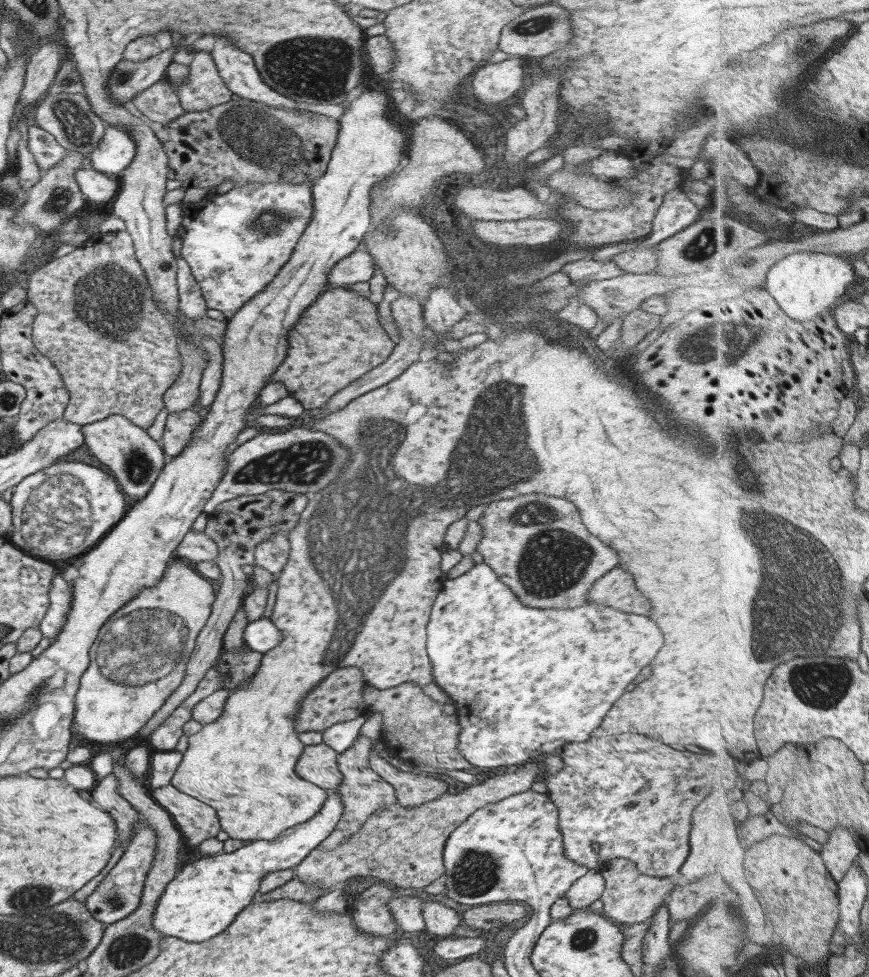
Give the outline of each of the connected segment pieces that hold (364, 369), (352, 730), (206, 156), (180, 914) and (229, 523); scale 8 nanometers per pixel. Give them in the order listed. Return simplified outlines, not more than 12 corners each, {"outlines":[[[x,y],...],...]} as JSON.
{"outlines":[[[322,293],[269,383],[306,410],[386,361],[378,305]],[[367,711],[350,722],[330,725],[323,743],[339,754],[356,742]],[[245,98],[155,128],[168,178],[315,182],[339,121]],[[337,789],[274,840],[183,865],[152,925],[206,942],[297,867],[344,813]],[[272,490],[220,504],[205,534],[222,575],[184,680],[136,732],[148,742],[224,651],[254,547],[298,525],[309,496]]]}

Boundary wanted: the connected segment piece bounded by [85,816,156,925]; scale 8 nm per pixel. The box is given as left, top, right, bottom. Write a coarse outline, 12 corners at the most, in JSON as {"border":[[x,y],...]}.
{"border":[[142,816],[117,864],[86,898],[106,925],[140,906],[156,856],[156,831]]}

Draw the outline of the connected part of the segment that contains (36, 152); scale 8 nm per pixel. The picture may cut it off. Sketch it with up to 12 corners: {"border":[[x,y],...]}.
{"border":[[31,122],[28,149],[41,171],[67,151],[55,136]]}

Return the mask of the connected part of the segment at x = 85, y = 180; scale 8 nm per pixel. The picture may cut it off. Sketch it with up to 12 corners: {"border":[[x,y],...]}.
{"border":[[83,166],[74,178],[87,201],[108,202],[118,179]]}

